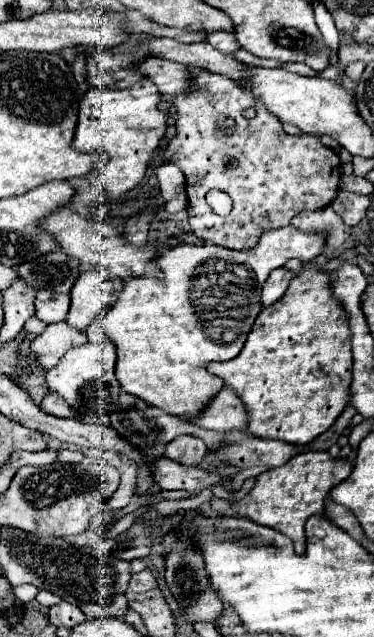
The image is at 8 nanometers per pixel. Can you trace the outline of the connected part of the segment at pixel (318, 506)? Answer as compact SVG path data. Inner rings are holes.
M302 452L288 460L288 464L280 468L272 468L256 478L256 486L250 494L246 494L242 500L230 504L228 500L214 498L210 502L212 514L222 516L240 516L248 518L260 526L276 528L278 532L286 534L296 548L296 554L304 554L306 550L306 536L304 536L304 524L314 514L324 514L324 500L328 492L340 484L344 478L348 478L352 472L352 464L344 460L332 458L328 452Z

